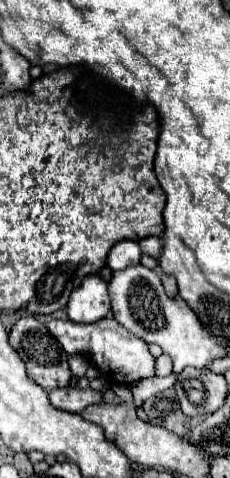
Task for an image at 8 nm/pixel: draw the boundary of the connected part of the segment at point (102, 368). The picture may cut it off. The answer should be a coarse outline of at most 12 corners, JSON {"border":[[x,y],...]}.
{"border":[[112,315],[94,325],[50,319],[68,355],[110,381],[154,375],[146,341]]}

